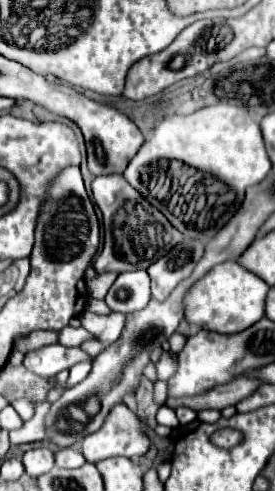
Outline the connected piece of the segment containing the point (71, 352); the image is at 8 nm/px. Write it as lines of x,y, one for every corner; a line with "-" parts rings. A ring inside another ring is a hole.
60,343
56,345
46,345
36,351
26,353
24,357
24,367
44,379
56,377
60,371
70,369
72,365
90,359
80,347
64,347

